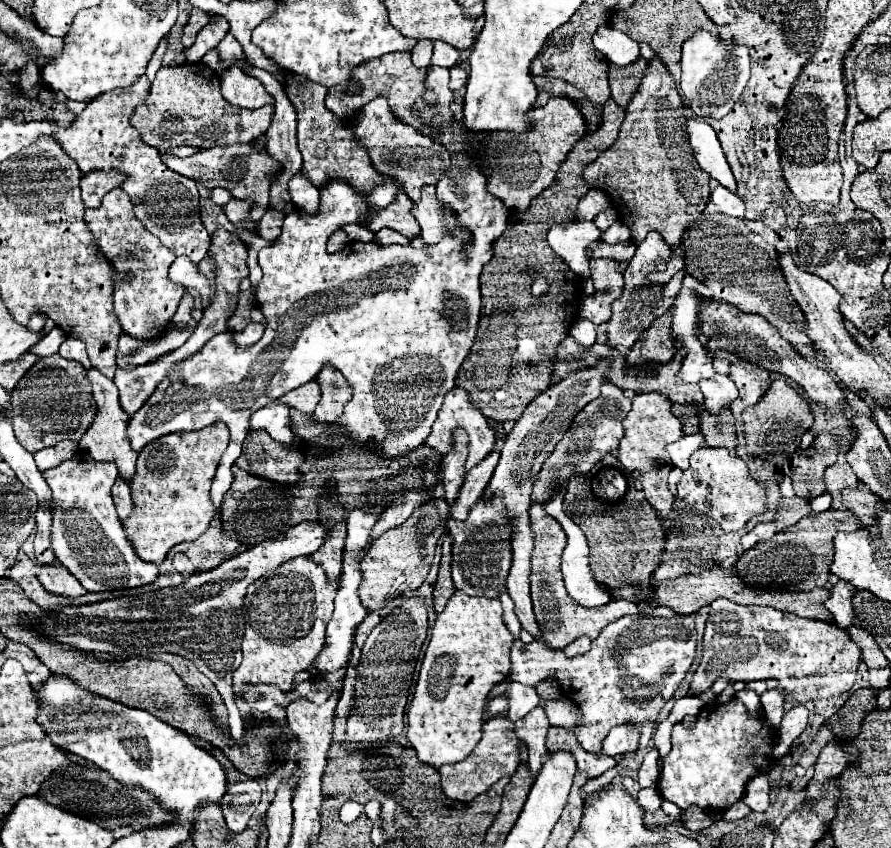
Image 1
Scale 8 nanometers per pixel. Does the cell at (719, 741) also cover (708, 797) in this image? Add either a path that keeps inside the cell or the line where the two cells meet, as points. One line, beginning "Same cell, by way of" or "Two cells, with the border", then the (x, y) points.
Same cell, by way of (726, 769)

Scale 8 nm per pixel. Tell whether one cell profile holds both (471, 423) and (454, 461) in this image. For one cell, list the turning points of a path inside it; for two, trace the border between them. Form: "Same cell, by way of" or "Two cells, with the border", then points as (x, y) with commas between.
Two cells, with the border (444, 453), (453, 450), (452, 441), (454, 440), (455, 430), (463, 429), (468, 434), (469, 439), (469, 455), (466, 461), (467, 470)

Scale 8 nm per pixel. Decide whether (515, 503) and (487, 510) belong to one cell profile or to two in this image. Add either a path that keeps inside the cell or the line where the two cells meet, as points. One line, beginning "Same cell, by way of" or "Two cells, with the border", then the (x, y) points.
Two cells, with the border (480, 500), (489, 501), (497, 495), (501, 496), (506, 506), (511, 528), (513, 529), (513, 536), (510, 541), (512, 560), (506, 579), (506, 588)

